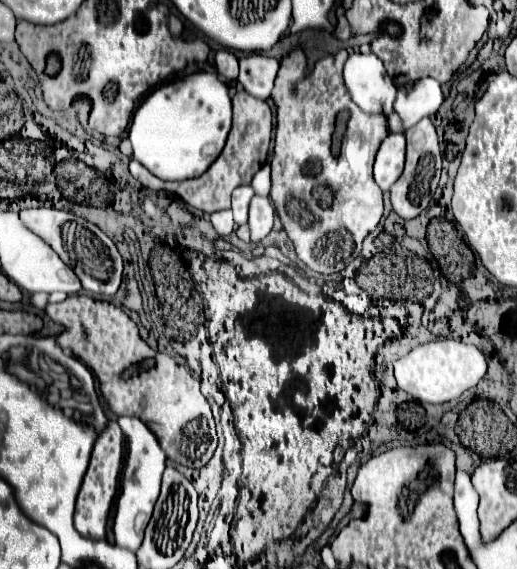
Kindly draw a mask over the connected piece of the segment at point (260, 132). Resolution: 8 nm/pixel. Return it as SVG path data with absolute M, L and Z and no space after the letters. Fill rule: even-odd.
M239 90L233 96L233 128L229 132L227 144L225 144L221 156L209 166L207 174L193 178L193 180L183 180L183 182L163 182L157 176L153 176L145 166L141 166L137 160L129 162L129 170L145 188L173 192L185 204L211 214L217 210L231 208L231 192L241 184L251 184L251 178L261 168L261 162L263 164L267 162L271 130L273 130L273 124L271 124L269 104L265 100L259 100L259 98L247 94L245 90Z

